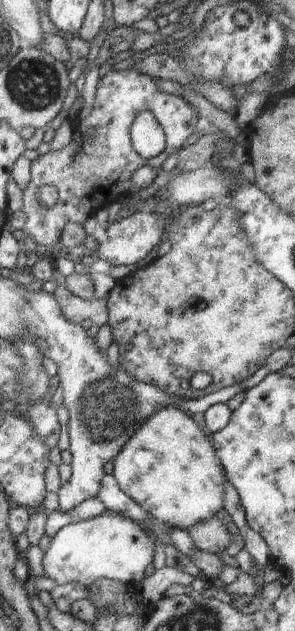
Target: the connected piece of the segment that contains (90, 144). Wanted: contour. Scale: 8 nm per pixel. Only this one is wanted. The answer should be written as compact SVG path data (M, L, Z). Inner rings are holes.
M134 67L125 70L111 70L103 77L99 78L100 84L97 85L97 96L93 100L91 112L82 119L75 121L72 125L72 141L63 149L48 153L35 158L31 161L31 180L27 189L23 191L23 208L26 214L26 223L21 236L31 236L37 243L55 251L60 247L61 232L69 220L84 226L89 217L95 215L100 208L110 206L113 202L125 199L134 192L139 192L143 188L135 186L131 181L131 176L141 166L149 166L158 173L163 169L163 162L177 148L183 146L183 142L198 132L205 123L199 117L199 111L185 98L165 93L157 87L155 76L145 75ZM150 110L151 114L163 125L166 136L166 149L159 156L146 159L143 158L134 148L130 137L130 128L135 117L143 111ZM45 184L51 184L59 191L57 204L51 208L43 208L37 200L37 189Z

